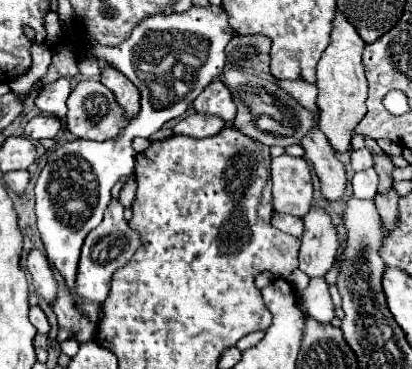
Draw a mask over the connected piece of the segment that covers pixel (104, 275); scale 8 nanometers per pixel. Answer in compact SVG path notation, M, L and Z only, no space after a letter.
M113 198L109 208L105 210L105 218L103 222L89 232L89 236L85 238L83 250L81 250L81 260L79 260L79 276L77 276L77 292L81 298L85 300L93 300L93 302L103 302L109 294L109 284L111 284L111 276L113 272L117 272L117 268L123 268L131 258L133 252L137 252L137 248L143 246L141 234L133 228L129 228L129 222L123 216L123 206L119 202L119 198Z

